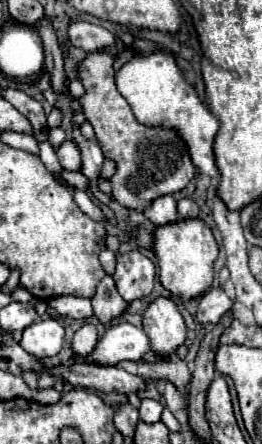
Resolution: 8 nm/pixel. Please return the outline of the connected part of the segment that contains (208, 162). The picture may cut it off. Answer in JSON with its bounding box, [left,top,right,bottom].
[115,50,219,178]

